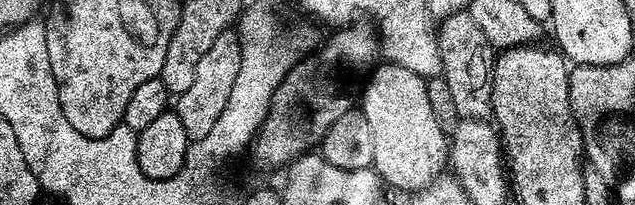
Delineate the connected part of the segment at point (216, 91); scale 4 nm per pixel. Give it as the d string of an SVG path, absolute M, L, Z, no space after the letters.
M231 29L220 33L216 41L200 57L196 65L196 77L192 85L184 89L184 93L177 96L176 110L184 125L184 133L191 141L208 137L212 133L212 125L224 113L224 105L228 105L228 97L232 94L232 85L236 85L236 73L240 71L240 57L242 56L242 41L237 30Z

